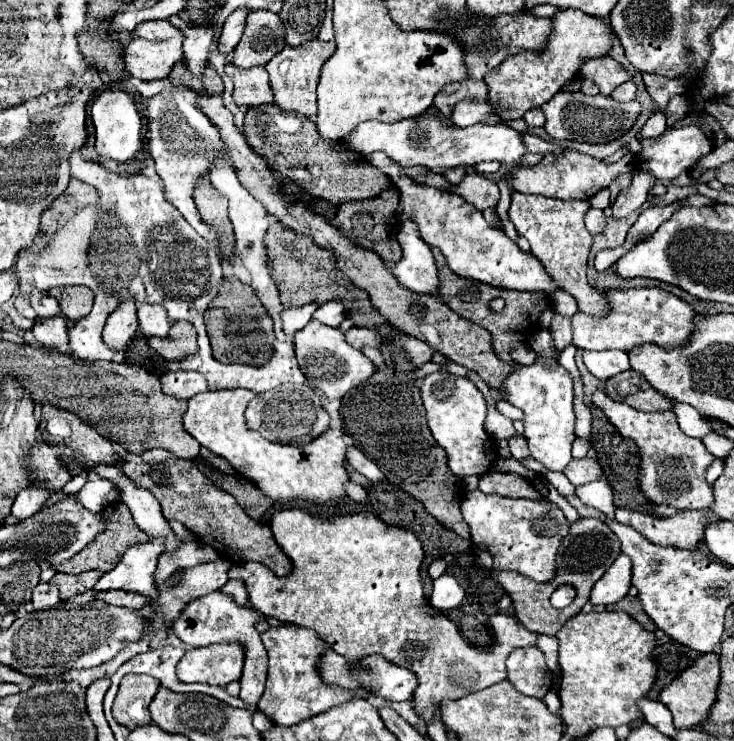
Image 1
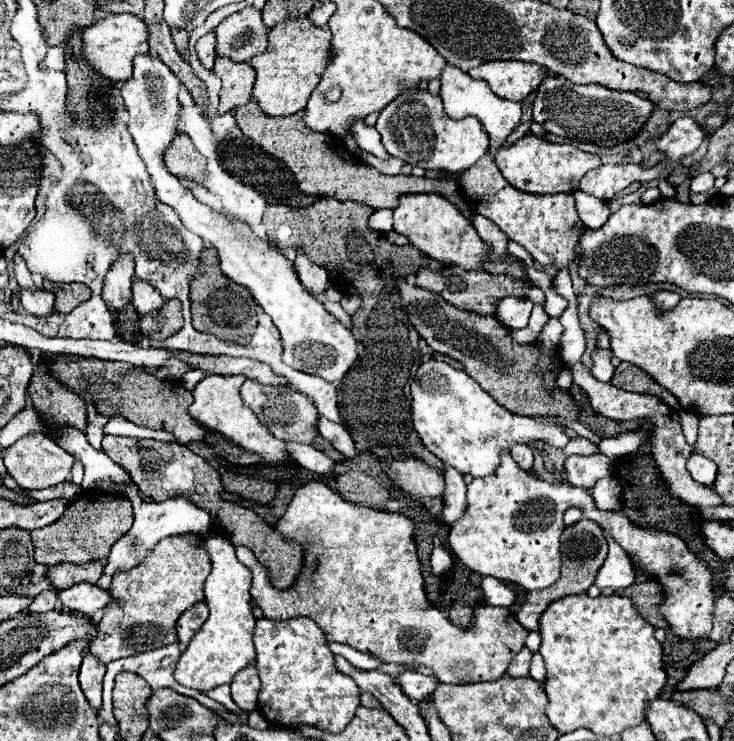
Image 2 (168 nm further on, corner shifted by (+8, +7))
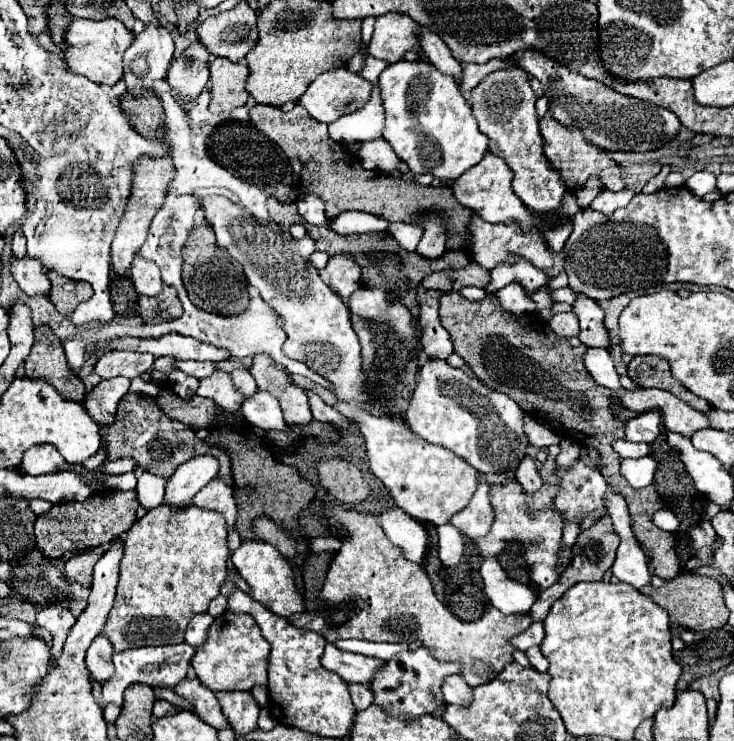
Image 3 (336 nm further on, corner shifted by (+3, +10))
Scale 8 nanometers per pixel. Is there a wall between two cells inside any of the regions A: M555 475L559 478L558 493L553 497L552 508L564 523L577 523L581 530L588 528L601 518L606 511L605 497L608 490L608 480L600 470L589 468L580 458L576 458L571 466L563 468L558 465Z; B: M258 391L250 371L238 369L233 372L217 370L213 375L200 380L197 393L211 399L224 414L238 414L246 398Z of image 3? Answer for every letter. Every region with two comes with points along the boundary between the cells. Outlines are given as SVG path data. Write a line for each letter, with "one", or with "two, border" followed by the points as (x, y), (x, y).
A: one
B: two, border (230, 372), (232, 383), (246, 397)

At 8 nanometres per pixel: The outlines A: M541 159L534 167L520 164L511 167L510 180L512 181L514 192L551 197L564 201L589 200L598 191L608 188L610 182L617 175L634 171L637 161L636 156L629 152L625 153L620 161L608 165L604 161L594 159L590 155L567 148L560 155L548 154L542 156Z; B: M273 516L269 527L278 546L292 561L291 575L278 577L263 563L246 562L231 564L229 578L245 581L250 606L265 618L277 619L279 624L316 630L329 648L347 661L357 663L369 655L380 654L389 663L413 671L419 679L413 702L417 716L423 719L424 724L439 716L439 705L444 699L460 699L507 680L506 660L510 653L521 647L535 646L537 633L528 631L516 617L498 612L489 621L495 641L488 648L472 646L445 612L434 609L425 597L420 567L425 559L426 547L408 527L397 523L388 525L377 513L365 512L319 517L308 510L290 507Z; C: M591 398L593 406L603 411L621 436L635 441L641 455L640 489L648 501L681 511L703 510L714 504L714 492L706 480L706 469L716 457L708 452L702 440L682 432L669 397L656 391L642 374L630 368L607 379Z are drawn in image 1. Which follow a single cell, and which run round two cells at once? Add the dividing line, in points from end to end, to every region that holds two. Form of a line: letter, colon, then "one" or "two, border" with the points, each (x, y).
A: one
B: one
C: two, border (603, 384), (607, 394), (613, 399), (625, 402), (640, 410), (671, 410)

